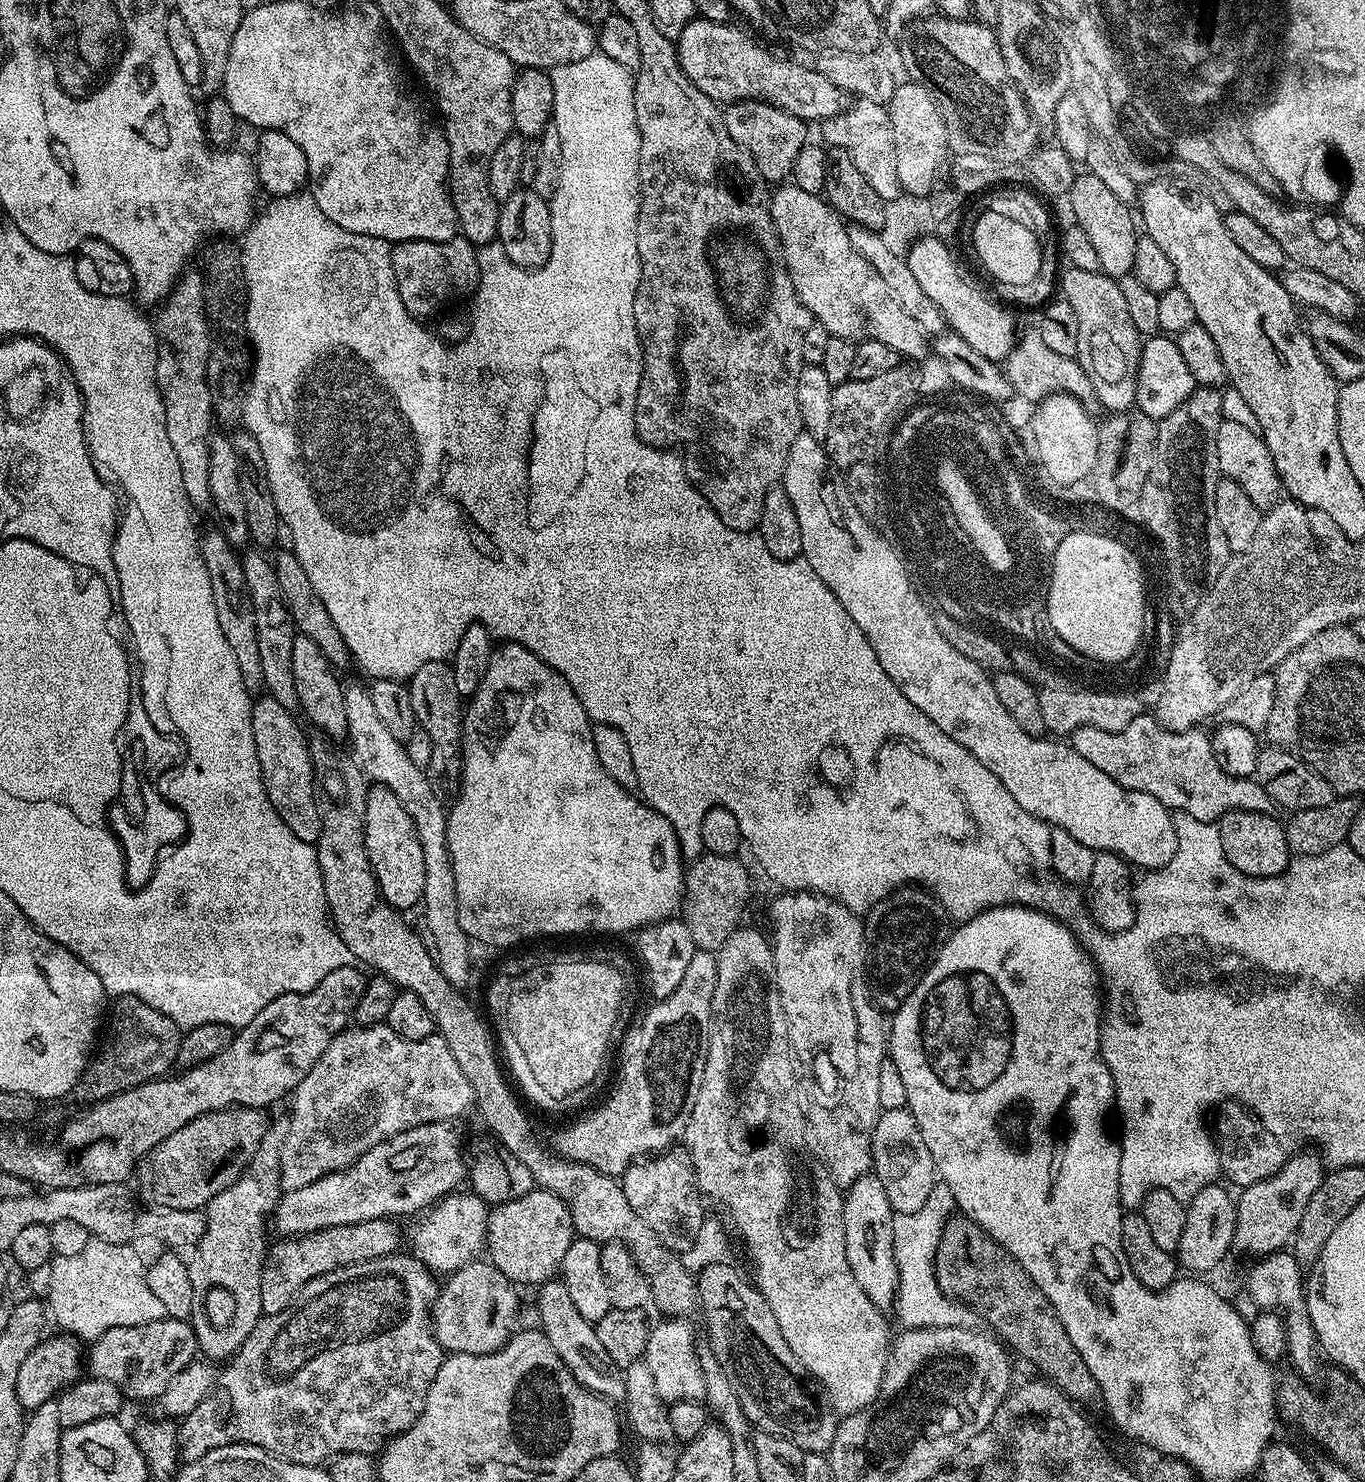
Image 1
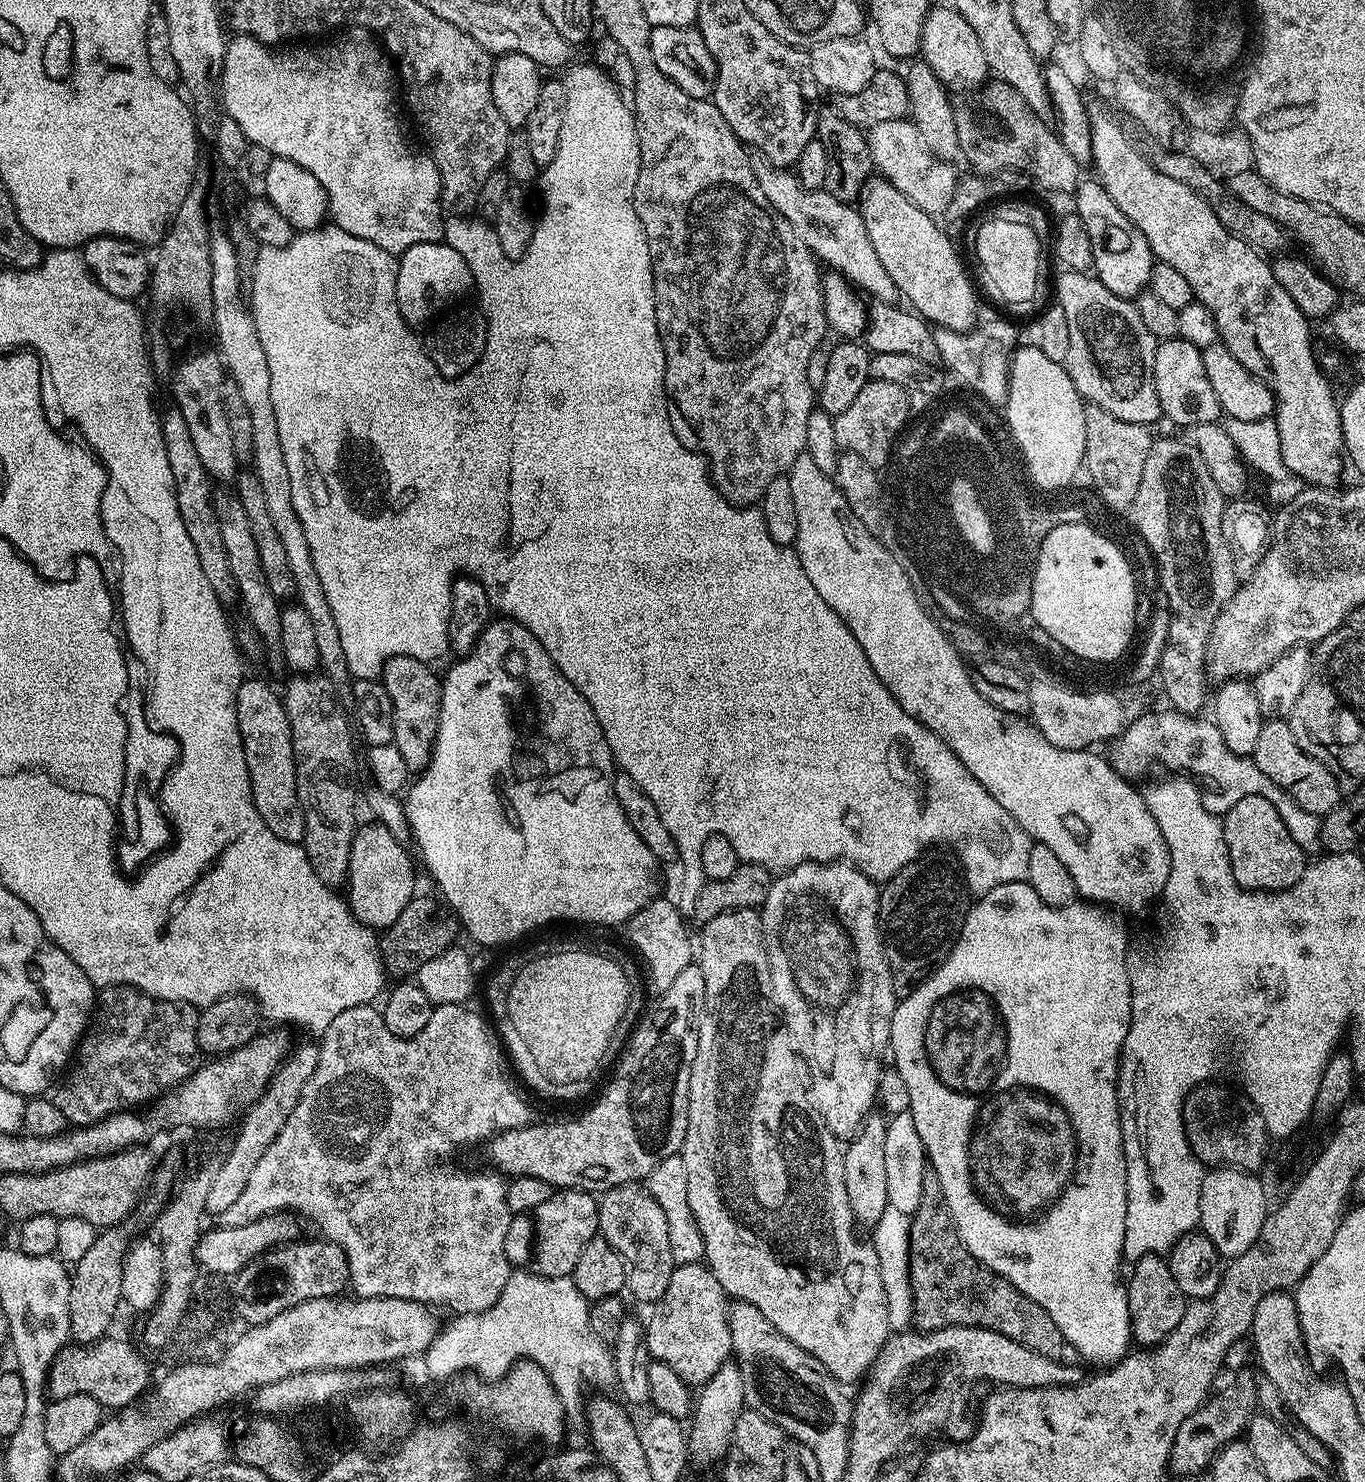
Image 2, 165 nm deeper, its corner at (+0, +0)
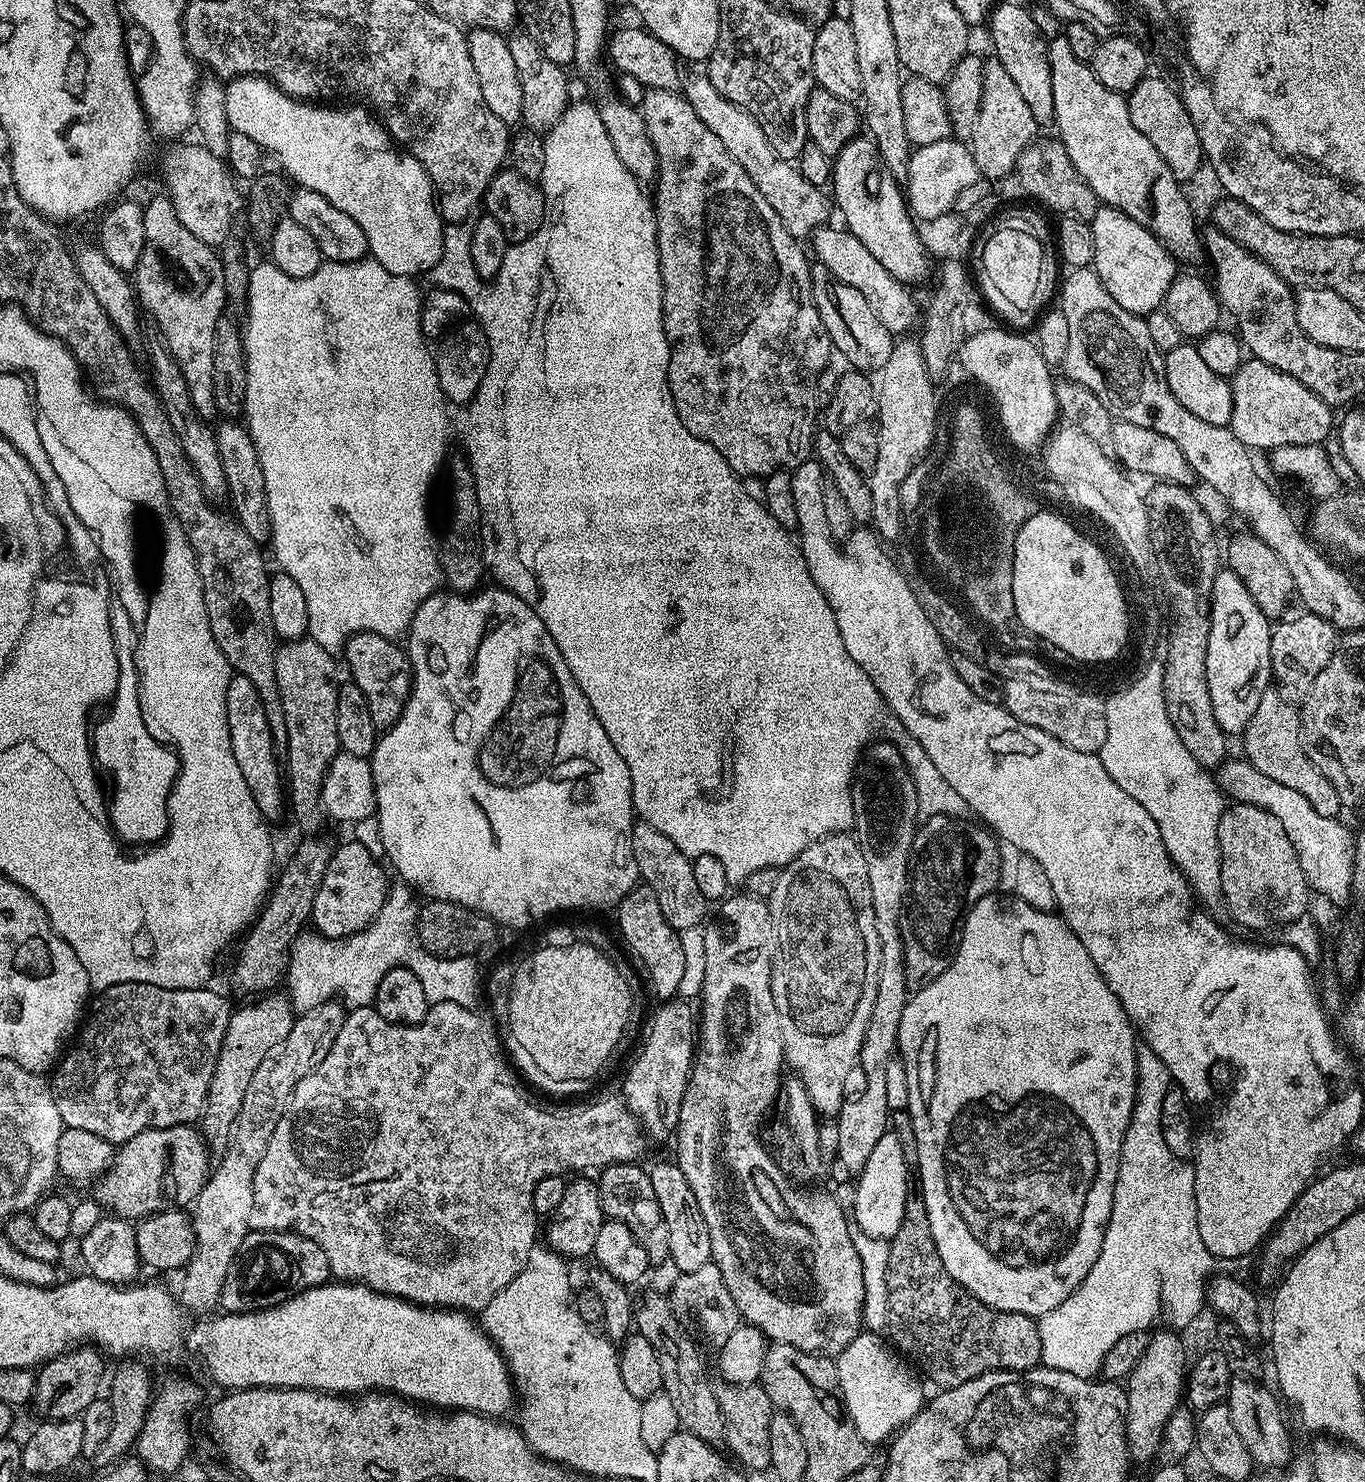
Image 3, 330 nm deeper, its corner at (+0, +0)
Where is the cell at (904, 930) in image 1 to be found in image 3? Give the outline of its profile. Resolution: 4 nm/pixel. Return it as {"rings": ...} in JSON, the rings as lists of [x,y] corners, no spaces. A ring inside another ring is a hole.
{"rings":[[[930,816],[916,829],[906,907],[900,917],[909,990],[930,986],[930,982],[950,966],[960,944],[964,917],[983,896],[997,891],[1001,845],[987,827],[976,824],[971,824],[968,818]]]}

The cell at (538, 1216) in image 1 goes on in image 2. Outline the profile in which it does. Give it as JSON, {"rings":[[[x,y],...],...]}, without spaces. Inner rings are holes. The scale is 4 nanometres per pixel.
{"rings":[[[562,1188],[553,1191],[542,1206],[533,1212],[517,1212],[506,1230],[508,1263],[537,1276],[571,1276],[586,1242],[599,1233],[598,1200],[583,1188]]]}

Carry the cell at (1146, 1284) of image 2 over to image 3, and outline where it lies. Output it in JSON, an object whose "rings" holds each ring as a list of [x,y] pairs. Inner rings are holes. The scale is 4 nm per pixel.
{"rings":[[[1153,1331],[1148,1338],[1148,1345],[1138,1358],[1138,1366],[1126,1377],[1128,1393],[1128,1419],[1124,1421],[1128,1435],[1128,1454],[1133,1461],[1144,1464],[1156,1456],[1160,1448],[1160,1440],[1165,1439],[1169,1418],[1178,1410],[1182,1393],[1186,1388],[1186,1360],[1184,1364],[1184,1348],[1175,1331]]]}

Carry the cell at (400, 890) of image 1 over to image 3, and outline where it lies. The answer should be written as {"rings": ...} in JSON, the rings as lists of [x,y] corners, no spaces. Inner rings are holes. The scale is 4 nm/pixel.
{"rings":[[[348,840],[344,845],[337,847],[330,858],[330,866],[326,866],[326,874],[322,878],[322,886],[318,886],[318,894],[312,903],[311,927],[320,935],[331,940],[344,940],[348,936],[358,934],[382,910],[382,906],[388,897],[390,879],[384,873],[385,865],[376,861],[376,856],[364,844],[359,844],[356,840]]]}

